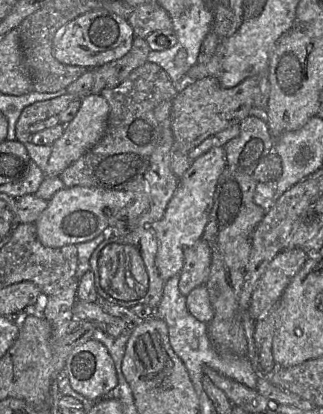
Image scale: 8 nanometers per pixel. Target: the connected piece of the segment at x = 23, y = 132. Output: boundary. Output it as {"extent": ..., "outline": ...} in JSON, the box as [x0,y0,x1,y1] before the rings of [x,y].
{"extent":[16,93,74,144],"outline":[[[65,93],[56,98],[38,101],[25,107],[16,123],[16,140],[23,144],[30,141],[30,126],[32,124],[55,115],[58,116],[74,100],[74,95]]]}

